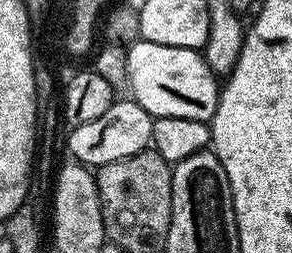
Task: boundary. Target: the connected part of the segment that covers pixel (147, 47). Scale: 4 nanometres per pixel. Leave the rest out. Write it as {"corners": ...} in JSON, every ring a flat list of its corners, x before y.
{"corners":[[143,38,128,44,124,52,127,90,133,102,148,115,187,117,209,123,217,111,219,79,205,64,204,54,192,47,159,45]]}

